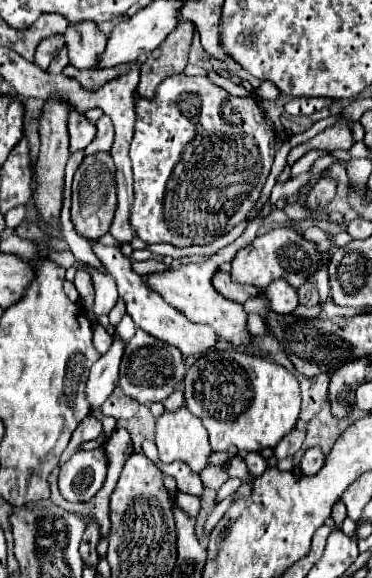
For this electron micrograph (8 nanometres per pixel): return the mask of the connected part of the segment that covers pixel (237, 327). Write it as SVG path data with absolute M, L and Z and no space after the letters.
M256 217L252 221L248 221L248 227L244 229L244 233L230 243L224 249L218 249L218 253L210 255L208 259L204 259L202 263L188 263L188 265L174 265L172 269L164 271L164 273L150 273L146 277L148 285L158 291L170 305L174 305L176 309L180 309L184 315L188 315L190 321L194 323L206 323L210 325L218 337L230 341L232 345L246 345L250 343L250 333L246 331L246 311L240 303L226 299L224 295L220 295L214 287L212 287L212 277L216 275L216 271L220 271L220 267L224 263L230 263L234 259L234 255L238 253L238 249L242 249L244 245L252 243L254 237L258 235L260 227L262 227L262 217Z

